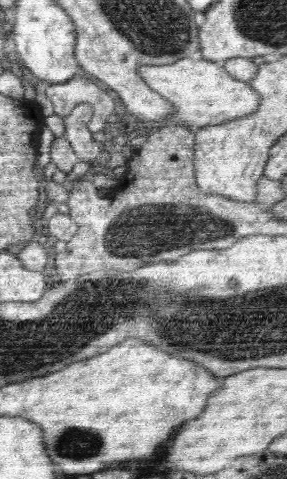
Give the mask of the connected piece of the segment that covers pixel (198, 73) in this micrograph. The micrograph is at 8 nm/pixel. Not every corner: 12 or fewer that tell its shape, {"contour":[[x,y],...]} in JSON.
{"contour":[[200,56],[139,66],[181,125],[249,115],[260,97]]}

